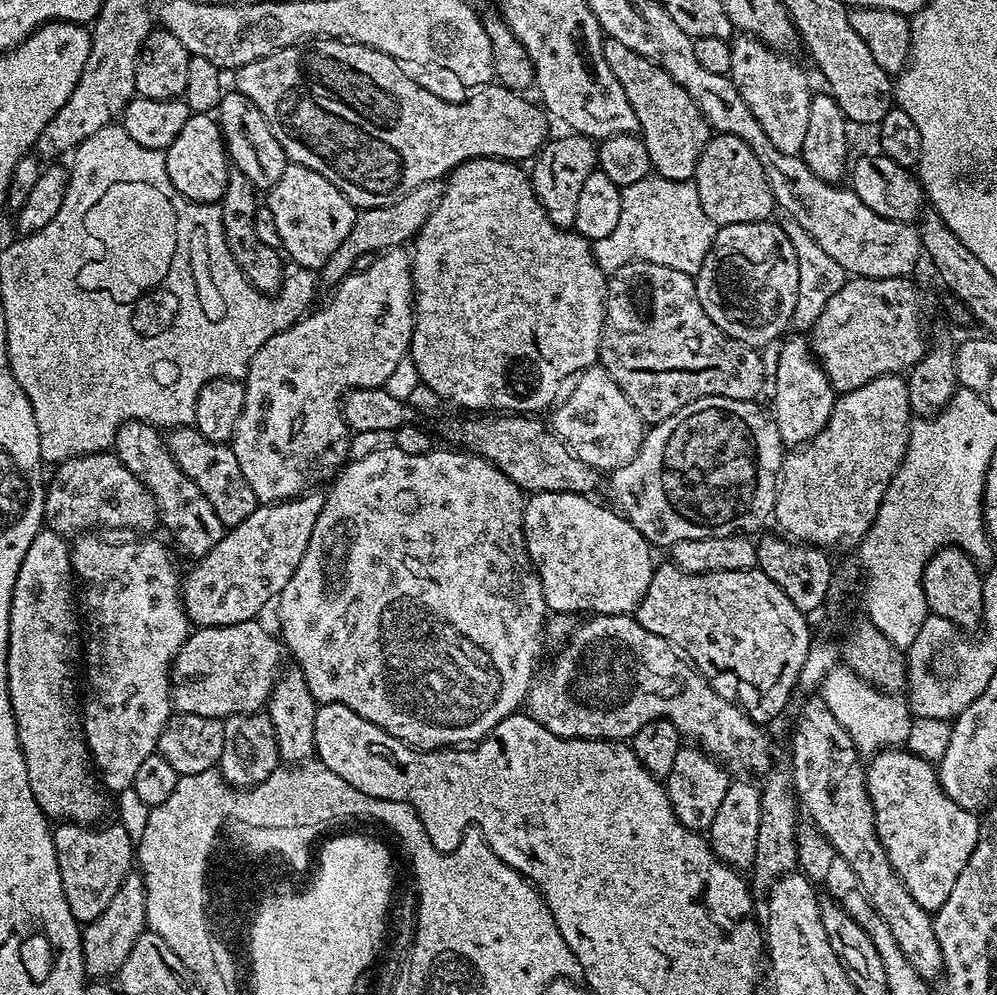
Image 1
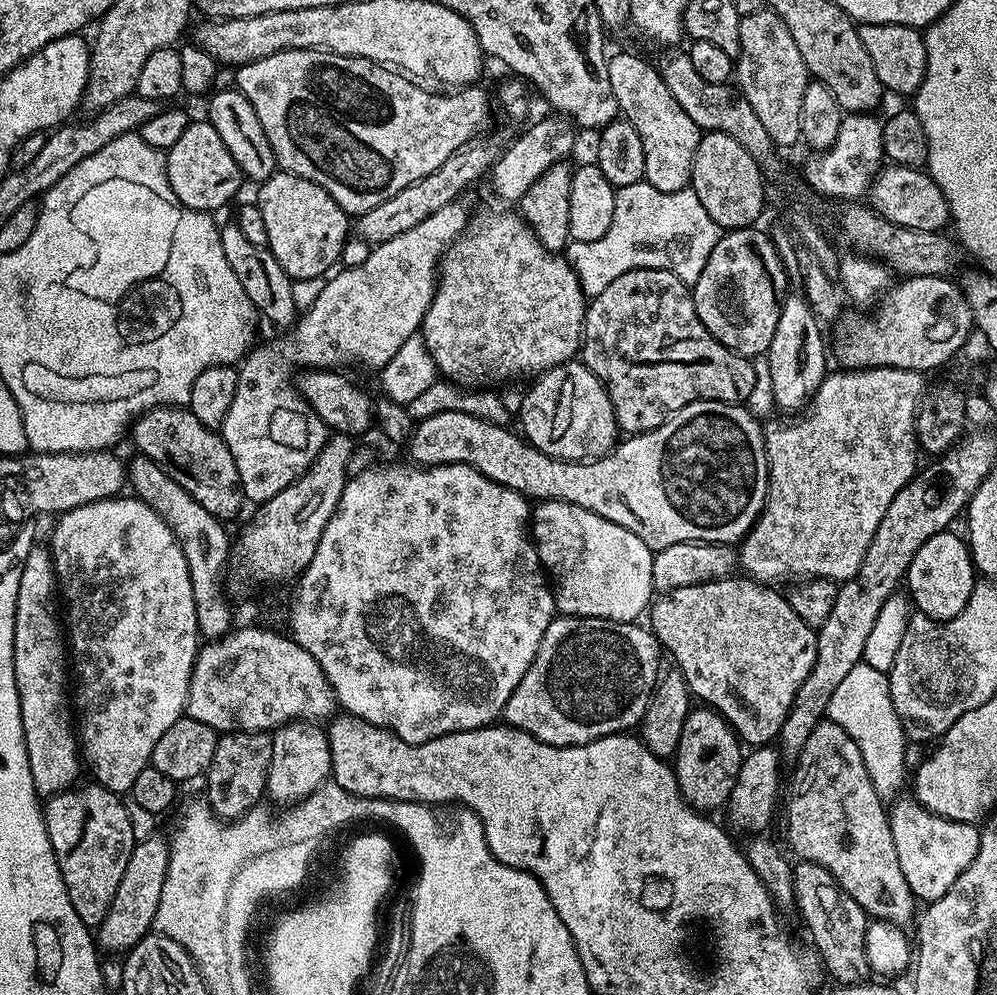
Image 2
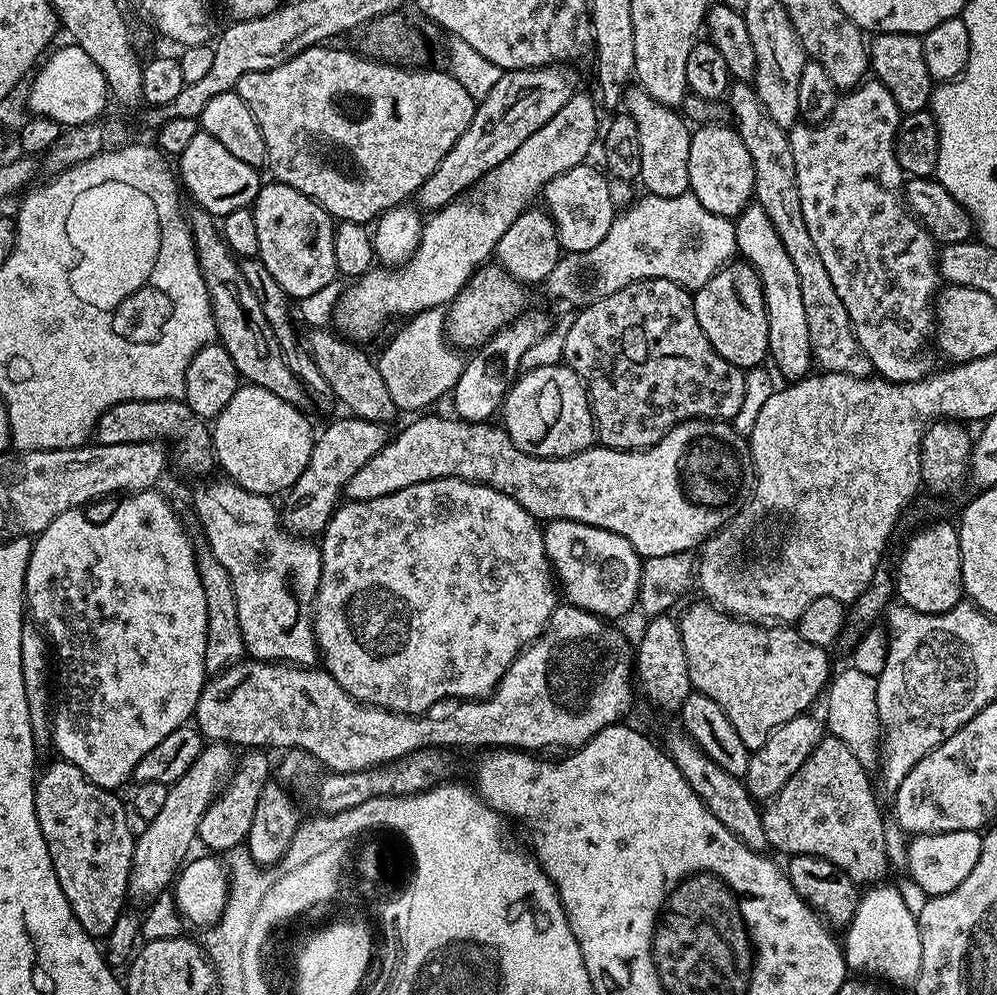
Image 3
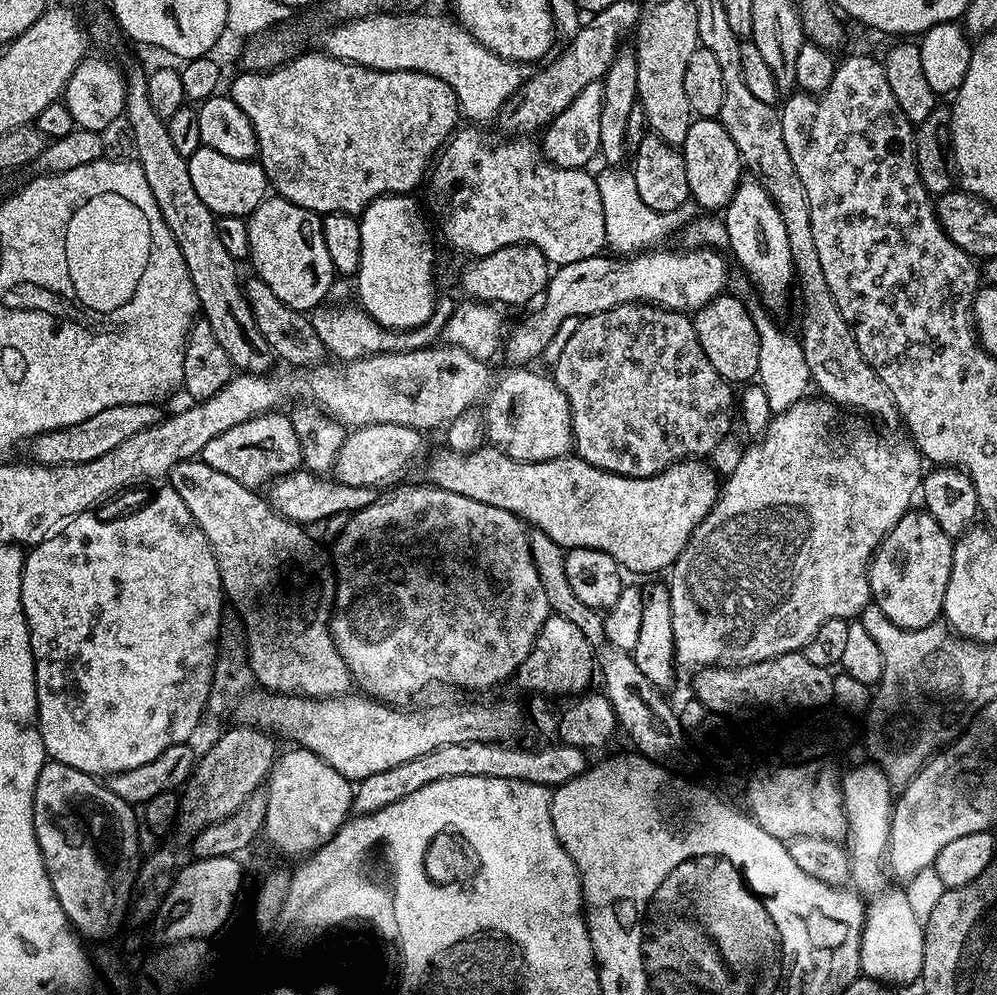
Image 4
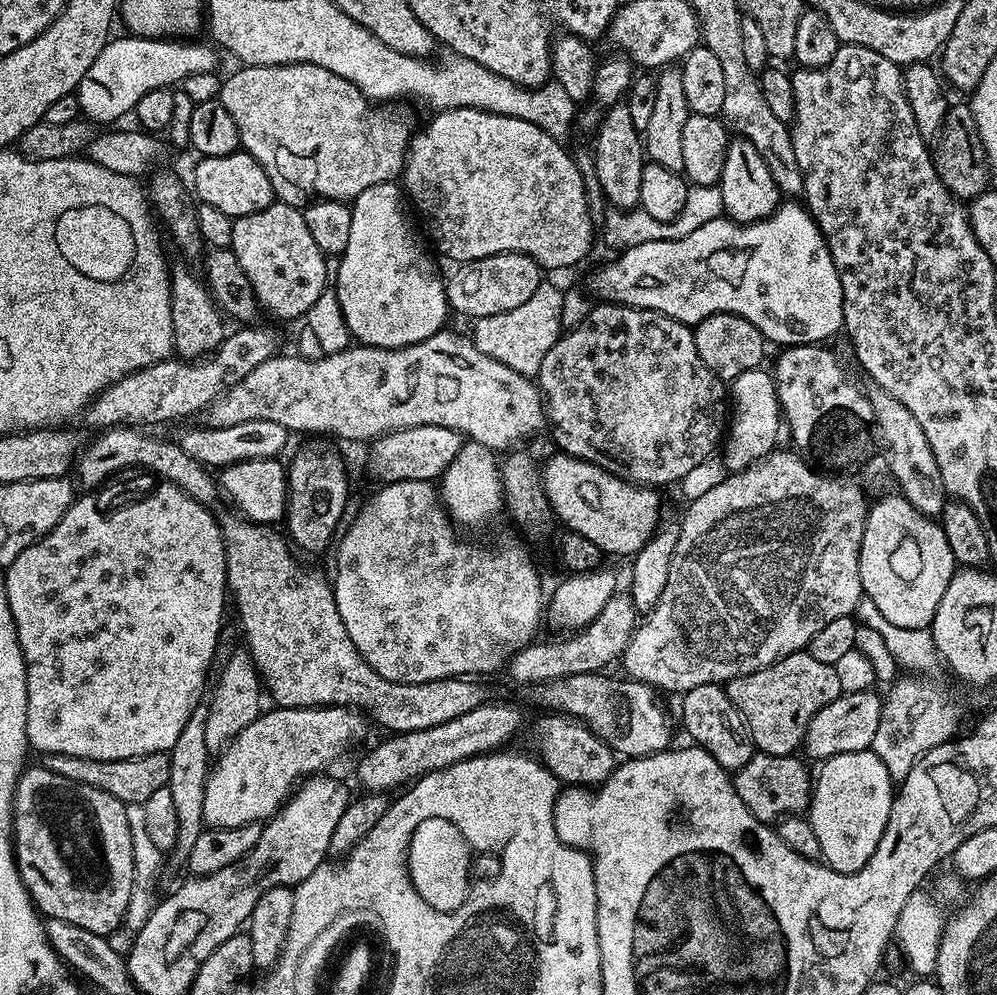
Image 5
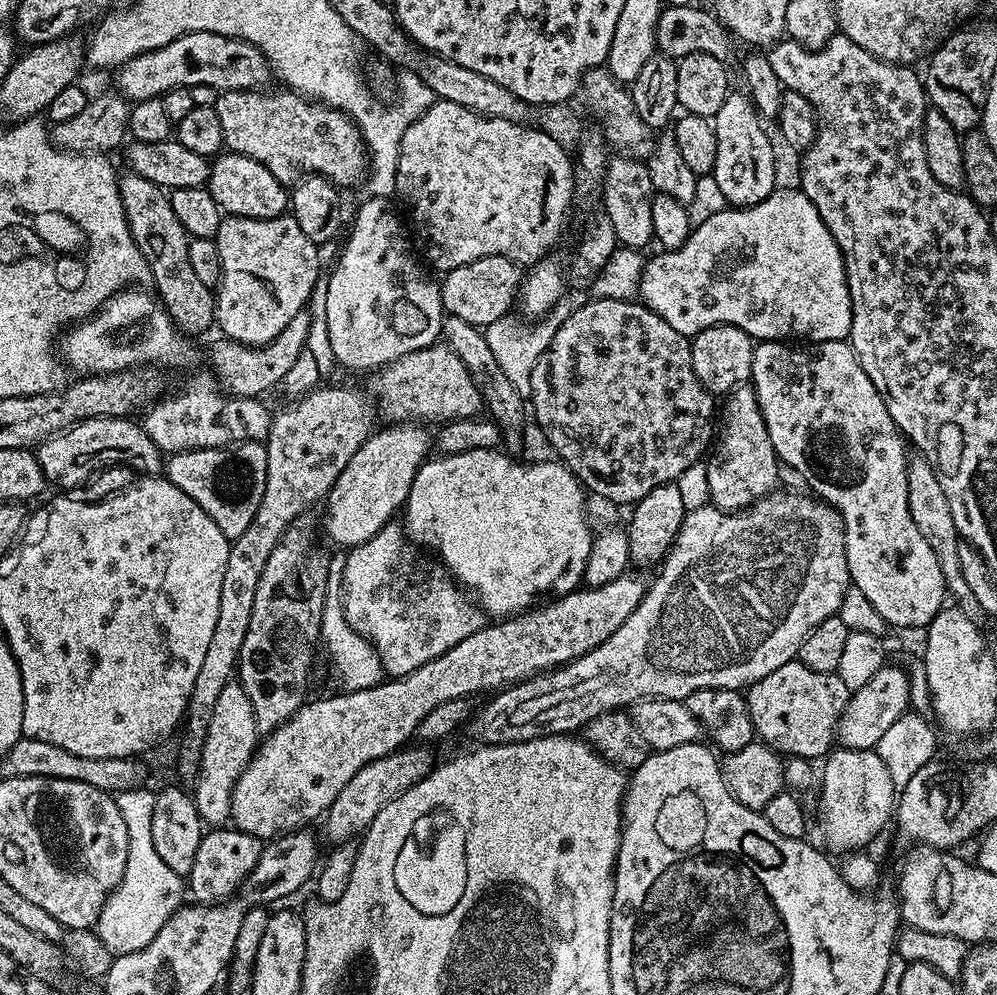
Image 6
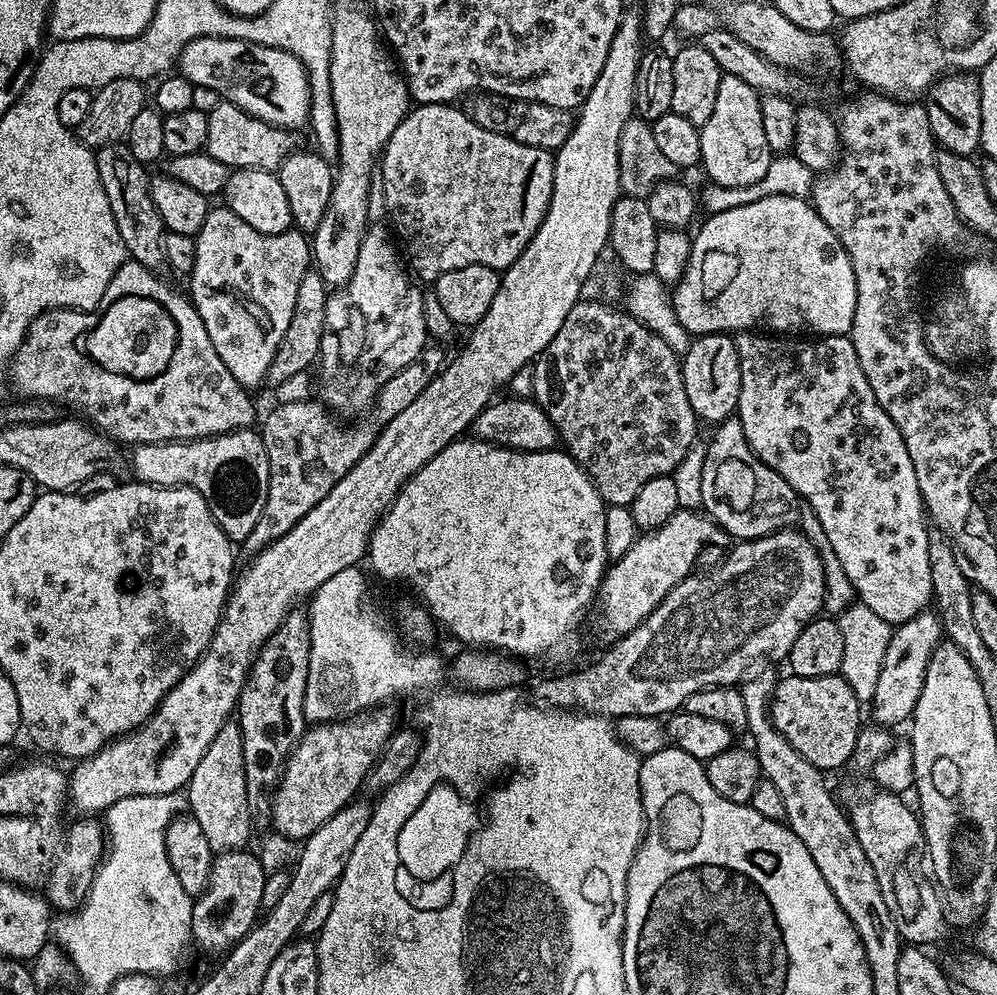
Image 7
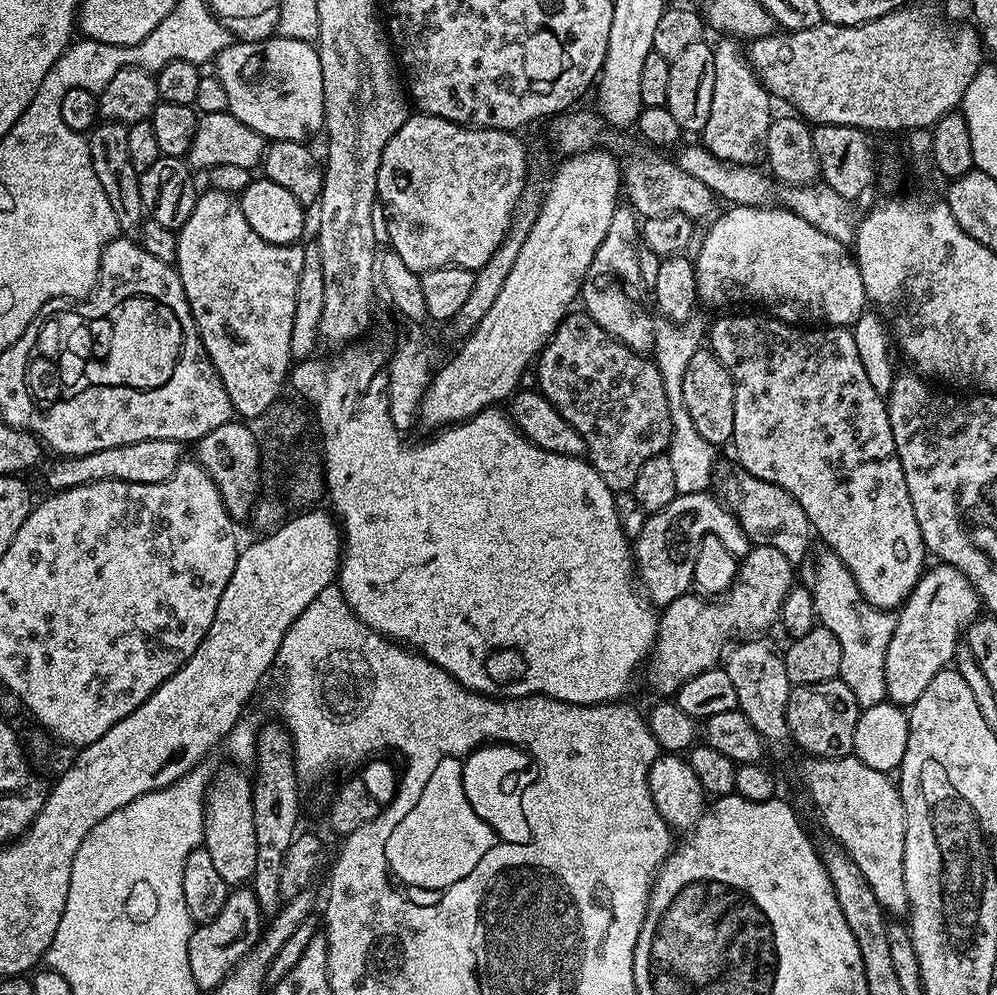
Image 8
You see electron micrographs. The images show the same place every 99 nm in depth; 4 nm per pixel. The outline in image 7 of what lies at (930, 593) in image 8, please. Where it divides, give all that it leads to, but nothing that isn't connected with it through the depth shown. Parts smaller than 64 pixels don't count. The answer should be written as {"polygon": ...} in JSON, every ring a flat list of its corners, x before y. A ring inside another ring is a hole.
{"polygon":[[925,610,905,624,895,625,890,646,886,646,886,658,882,666,882,674,878,674,878,690,874,690,874,698,870,702,872,716,877,725,893,726,909,719,916,708,918,698,922,694,922,682,926,678,926,666,934,654,934,650,942,642,940,618,935,611]]}

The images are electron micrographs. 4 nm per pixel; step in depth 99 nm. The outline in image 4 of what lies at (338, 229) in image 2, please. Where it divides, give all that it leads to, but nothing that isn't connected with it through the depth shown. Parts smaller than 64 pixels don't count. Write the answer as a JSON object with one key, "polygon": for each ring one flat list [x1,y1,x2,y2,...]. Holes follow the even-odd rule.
{"polygon":[[279,194,269,195,247,217,248,233,250,234,250,264,256,267,255,275,286,302,294,310,308,314,325,303,324,295,332,288,334,273,330,254,326,254,326,238,322,238,322,219,308,208,298,206]]}

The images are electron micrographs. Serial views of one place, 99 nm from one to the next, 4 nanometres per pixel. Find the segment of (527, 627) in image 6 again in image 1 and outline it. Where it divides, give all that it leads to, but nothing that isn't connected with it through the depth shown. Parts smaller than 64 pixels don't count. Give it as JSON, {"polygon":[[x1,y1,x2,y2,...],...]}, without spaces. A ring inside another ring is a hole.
{"polygon":[[129,874,122,882,118,894,114,894,110,906,102,910,98,918,83,925,80,933,84,970,92,978,112,978,122,970,122,962,134,950,134,942,146,931,146,894,144,878,139,874]]}

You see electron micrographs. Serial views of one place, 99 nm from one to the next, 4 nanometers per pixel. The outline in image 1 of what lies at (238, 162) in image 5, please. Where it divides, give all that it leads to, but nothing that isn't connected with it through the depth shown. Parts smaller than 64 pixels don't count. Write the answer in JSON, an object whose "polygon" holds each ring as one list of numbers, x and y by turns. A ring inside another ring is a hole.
{"polygon":[[193,114,182,126,182,131,178,138,164,152,166,160,166,174,170,174,170,182,188,200,193,200,199,204,214,204,220,201,222,194,228,185,228,173,230,171,230,161,228,150,224,147,224,133,221,132,217,117,212,114]]}

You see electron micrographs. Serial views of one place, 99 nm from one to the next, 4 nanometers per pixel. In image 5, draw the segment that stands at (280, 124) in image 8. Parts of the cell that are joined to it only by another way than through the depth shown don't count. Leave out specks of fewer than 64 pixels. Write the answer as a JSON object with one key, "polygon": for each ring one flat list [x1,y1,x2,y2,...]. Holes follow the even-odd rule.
{"polygon":[[123,35,117,40,116,37,109,39,102,54,98,54,90,70,86,70,86,78,82,78,80,87,74,93,80,100,81,113,93,125,108,126,111,120,120,120,127,112,129,115,135,109,138,98,150,94,150,90,172,88,190,74,206,74,219,69,221,53,211,43,190,44,194,42]]}

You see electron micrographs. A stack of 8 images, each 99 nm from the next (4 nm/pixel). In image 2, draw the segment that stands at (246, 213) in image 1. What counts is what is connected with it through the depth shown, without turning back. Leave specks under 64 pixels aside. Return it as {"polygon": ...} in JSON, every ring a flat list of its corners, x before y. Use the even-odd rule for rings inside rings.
{"polygon":[[228,222,220,228,220,241,222,242,222,254,226,254,226,262,230,262,230,270,242,282,242,290,246,290,246,298,250,298,253,309,260,312,272,324,277,324,280,330,291,329,298,319,298,309,294,302,294,281,278,266,278,258,267,246,250,242,246,234,234,223]]}

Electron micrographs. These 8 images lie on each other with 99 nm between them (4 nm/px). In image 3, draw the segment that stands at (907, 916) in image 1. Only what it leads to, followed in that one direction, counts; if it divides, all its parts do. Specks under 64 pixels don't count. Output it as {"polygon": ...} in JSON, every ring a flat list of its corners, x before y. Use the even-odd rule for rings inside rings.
{"polygon":[[830,734,825,735,823,740,817,742,810,758,806,758,806,762,802,762,802,766,790,778,790,782,782,786,775,798,767,801,762,815,769,845,788,856,810,854,826,858,834,862,834,866,838,866,838,870,846,873,857,886,872,886,883,881,883,876,890,872,884,837,886,818,880,814,880,808,876,805,876,796,872,793,868,776,869,773,858,762,858,758,854,758,846,742]]}

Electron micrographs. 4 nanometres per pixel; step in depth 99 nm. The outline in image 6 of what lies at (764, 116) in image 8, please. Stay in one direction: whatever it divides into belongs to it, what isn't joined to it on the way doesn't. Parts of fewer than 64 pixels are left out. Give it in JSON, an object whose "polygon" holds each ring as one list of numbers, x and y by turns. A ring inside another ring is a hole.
{"polygon":[[729,91,722,110,712,120,716,139,714,166,710,175,718,182,727,203,733,209,749,208,760,203,778,187,776,181,776,152,764,133,762,117,743,91]]}

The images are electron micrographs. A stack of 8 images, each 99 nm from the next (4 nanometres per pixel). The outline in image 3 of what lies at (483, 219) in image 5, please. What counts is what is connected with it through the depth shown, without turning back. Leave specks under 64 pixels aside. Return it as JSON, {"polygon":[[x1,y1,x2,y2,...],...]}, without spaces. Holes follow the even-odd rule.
{"polygon":[[585,162,558,174,542,193,546,211,556,223,556,236,560,239,561,249,568,254,585,254,592,250,606,238,618,215,617,205,613,204,610,196,609,177,600,168,601,173,590,165]]}

